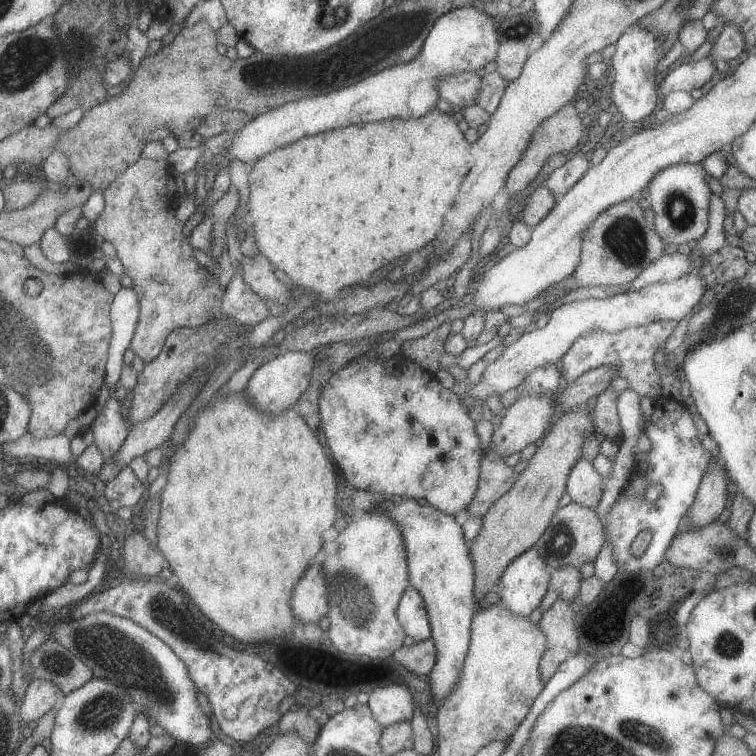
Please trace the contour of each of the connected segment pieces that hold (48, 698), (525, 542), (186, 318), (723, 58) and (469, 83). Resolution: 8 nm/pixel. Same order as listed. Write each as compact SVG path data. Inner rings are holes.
M32 679L20 705L20 718L27 726L33 726L48 710L53 707L60 709L65 700L65 695L55 683L45 679Z
M573 409L558 415L550 430L537 444L536 454L532 456L527 468L521 472L518 481L508 490L482 518L483 526L476 539L470 543L469 554L474 566L475 582L474 597L475 602L480 604L483 598L491 591L498 588L502 574L506 568L526 550L534 547L542 534L550 526L550 522L559 510L559 502L563 494L567 492L567 481L570 470L578 459L583 457L584 440L588 434L594 434L594 422L592 422L592 412L588 409Z
M173 157L152 160L140 158L133 163L122 175L118 176L110 186L104 189L105 208L100 217L92 224L95 234L102 236L104 241L114 245L124 265L125 274L134 282L140 306L140 320L131 341L130 348L145 364L150 364L158 357L165 346L166 338L178 328L198 328L209 318L223 317L220 304L226 294L226 289L218 284L218 279L202 270L202 265L194 257L193 246L190 243L190 224L180 224L174 214L178 202L166 198L168 194L168 170L172 167Z
M725 25L717 35L709 58L718 71L727 73L730 70L730 62L741 58L744 51L744 38L739 29L735 25Z
M474 71L447 75L439 81L439 96L457 112L476 104L482 79Z

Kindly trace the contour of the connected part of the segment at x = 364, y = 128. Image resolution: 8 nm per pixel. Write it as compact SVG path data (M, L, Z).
M435 109L428 115L418 119L389 119L377 121L374 123L361 123L349 125L336 130L318 133L308 138L300 138L284 148L278 148L270 154L257 160L248 171L248 180L250 183L250 200L246 211L248 212L248 222L254 226L256 232L256 244L274 270L281 270L286 273L292 282L298 286L322 294L322 292L334 292L342 290L354 284L363 284L372 276L374 270L380 266L395 261L394 258L400 259L402 256L409 256L410 253L420 250L427 246L436 234L440 232L446 214L454 208L456 196L460 193L460 188L464 180L471 175L474 167L474 158L470 153L471 145L466 141L465 134L458 127L458 120L453 114L445 114Z

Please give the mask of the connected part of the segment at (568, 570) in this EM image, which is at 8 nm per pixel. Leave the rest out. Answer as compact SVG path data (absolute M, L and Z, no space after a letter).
M562 566L550 572L549 592L544 596L541 607L543 610L552 607L559 599L574 603L584 580L580 570L574 566Z

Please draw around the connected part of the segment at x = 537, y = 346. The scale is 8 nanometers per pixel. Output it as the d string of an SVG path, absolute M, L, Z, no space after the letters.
M690 270L683 276L674 275L669 282L652 283L624 294L611 295L604 300L580 300L571 304L556 305L550 320L544 328L532 327L524 332L514 344L510 344L502 355L492 364L488 363L482 376L476 384L465 382L466 392L460 395L462 404L468 408L468 412L475 406L485 405L490 394L503 395L505 392L516 388L524 380L526 372L530 374L538 366L546 364L559 364L564 354L570 350L570 346L592 330L602 332L621 332L632 326L645 326L656 321L676 320L680 322L685 316L699 304L706 290L704 278L696 270Z

